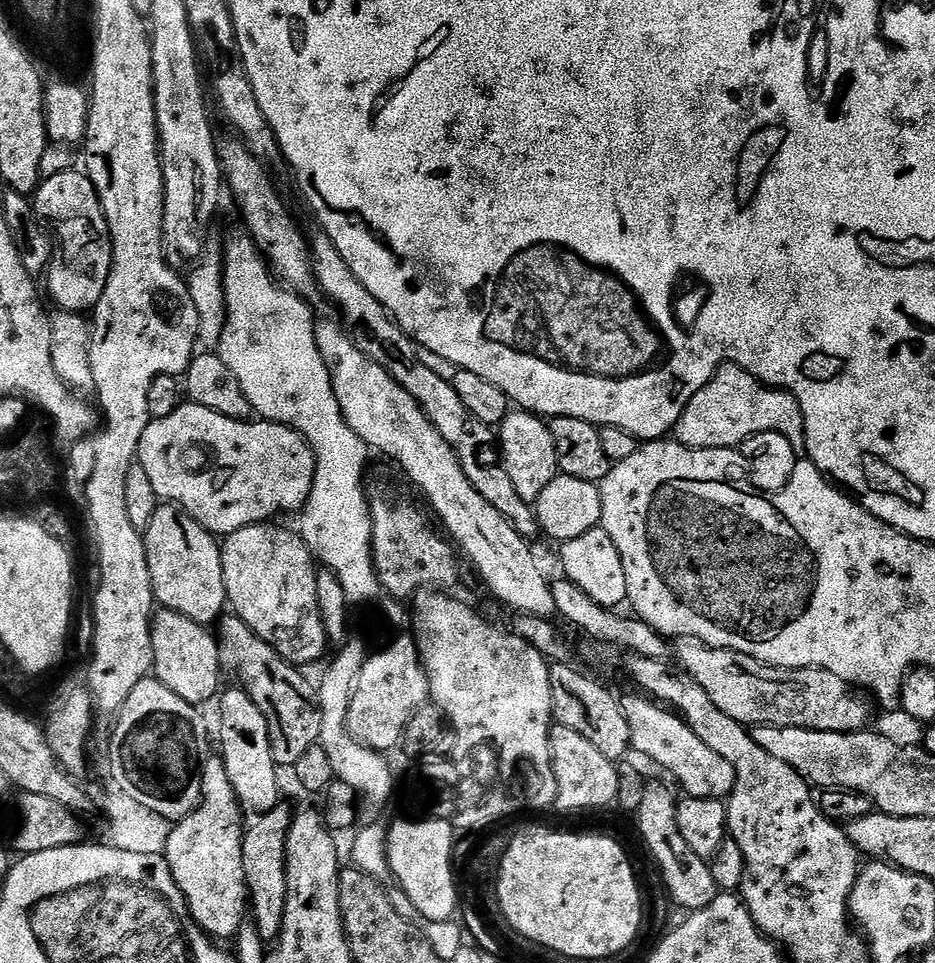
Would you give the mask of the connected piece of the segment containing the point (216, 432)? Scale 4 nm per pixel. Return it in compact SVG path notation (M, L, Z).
M191 402L181 403L179 408L174 410L166 418L151 420L146 426L146 434L140 439L140 451L138 453L138 467L146 470L146 478L150 478L150 486L154 486L154 494L157 501L175 504L180 511L194 518L202 527L213 536L223 538L242 530L247 524L263 524L275 521L279 512L293 512L299 514L304 511L306 502L310 498L310 490L314 486L314 474L316 473L316 456L311 446L304 441L304 437L285 424L274 424L270 420L257 419L256 424L243 420L231 420L222 414L214 414L214 410L206 410L206 406L198 406Z

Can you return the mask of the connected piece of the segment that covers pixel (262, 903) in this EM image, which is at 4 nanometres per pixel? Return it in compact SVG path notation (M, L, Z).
M281 802L274 810L263 813L247 825L242 842L242 866L248 883L250 901L250 920L265 942L275 942L280 937L282 918L286 910L286 842L292 825L293 809Z

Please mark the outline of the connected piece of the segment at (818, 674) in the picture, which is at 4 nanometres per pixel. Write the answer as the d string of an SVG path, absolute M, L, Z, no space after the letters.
M681 639L680 644L675 645L674 656L680 659L679 667L683 669L689 680L694 681L698 686L702 686L702 690L706 690L706 694L710 698L710 702L714 702L714 706L718 706L718 710L722 710L722 714L726 714L730 718L734 718L740 724L745 726L778 726L779 728L805 728L806 730L814 730L815 732L862 732L869 727L868 724L868 708L855 696L855 691L850 690L848 685L842 678L838 678L834 674L830 674L821 668L770 668L767 664L762 664L758 660L752 659L751 656L744 656L741 652L731 652L729 648L710 648L699 642Z

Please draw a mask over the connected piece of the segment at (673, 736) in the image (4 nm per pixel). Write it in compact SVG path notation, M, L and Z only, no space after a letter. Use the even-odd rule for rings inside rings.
M635 695L622 700L624 718L630 728L631 747L635 751L637 748L642 755L649 756L658 767L665 768L688 791L689 797L697 800L724 800L731 796L732 788L736 785L736 775L730 764L724 758L718 758L718 754L714 754L714 750L710 750L710 746L706 746L706 742L702 742L702 738L695 736L675 712L651 699Z

